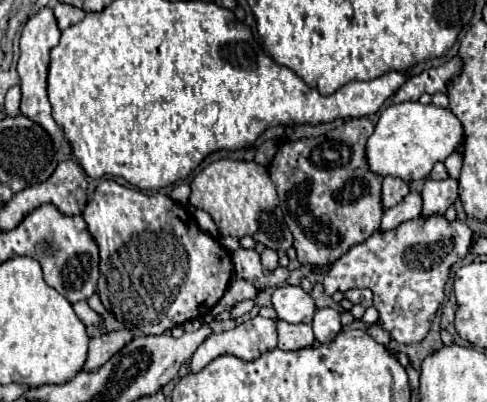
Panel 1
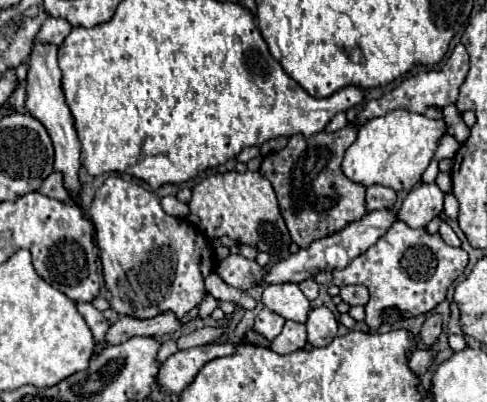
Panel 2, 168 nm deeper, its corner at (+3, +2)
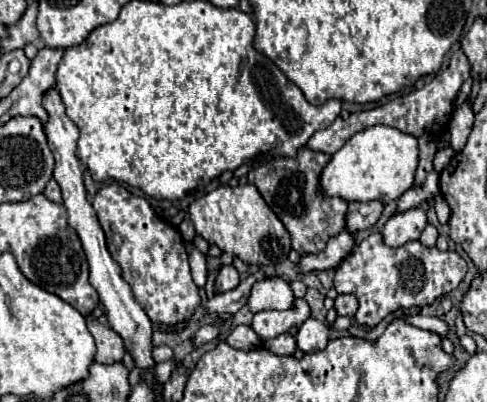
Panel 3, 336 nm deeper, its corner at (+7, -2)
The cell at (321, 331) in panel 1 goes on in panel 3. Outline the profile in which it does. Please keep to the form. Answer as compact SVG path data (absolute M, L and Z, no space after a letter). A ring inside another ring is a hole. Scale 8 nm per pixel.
M309 318L299 328L299 332L295 336L295 342L297 342L297 348L307 352L307 354L323 350L329 342L329 326L325 322Z

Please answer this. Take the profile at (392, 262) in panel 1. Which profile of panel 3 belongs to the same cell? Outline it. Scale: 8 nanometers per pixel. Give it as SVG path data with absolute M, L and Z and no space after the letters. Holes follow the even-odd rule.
M371 234L337 268L335 290L339 294L353 294L359 300L355 322L371 330L391 312L433 304L437 298L457 288L465 272L467 264L457 252L441 252L437 248L427 248L421 242L409 242L401 248L389 248L381 240L381 234Z

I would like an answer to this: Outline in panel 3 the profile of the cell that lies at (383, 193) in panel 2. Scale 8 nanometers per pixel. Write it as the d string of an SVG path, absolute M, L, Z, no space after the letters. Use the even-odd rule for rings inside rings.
M377 200L375 202L351 202L345 214L347 232L355 234L359 230L371 228L379 220L381 212L383 212L383 204Z

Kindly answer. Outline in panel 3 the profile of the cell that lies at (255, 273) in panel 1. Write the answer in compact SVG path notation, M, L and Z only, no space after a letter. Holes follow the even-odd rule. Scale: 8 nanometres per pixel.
M223 266L215 278L215 294L233 290L239 284L239 272L233 266Z

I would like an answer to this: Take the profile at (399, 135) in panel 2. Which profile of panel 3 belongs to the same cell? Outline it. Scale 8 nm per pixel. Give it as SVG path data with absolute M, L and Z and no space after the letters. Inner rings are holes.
M371 126L357 132L353 138L339 148L327 166L321 170L319 186L325 196L339 196L347 202L391 202L413 186L415 170L419 162L417 138L409 136L397 128Z

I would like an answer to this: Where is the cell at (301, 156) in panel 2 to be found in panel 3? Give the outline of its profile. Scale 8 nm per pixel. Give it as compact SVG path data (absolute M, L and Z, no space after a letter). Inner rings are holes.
M303 146L299 148L295 158L277 158L249 170L247 174L249 184L257 186L263 200L285 224L287 232L291 234L293 250L301 256L319 254L325 248L327 240L337 236L345 228L347 202L341 198L327 198L319 188L319 174L329 158L329 154L313 152Z

